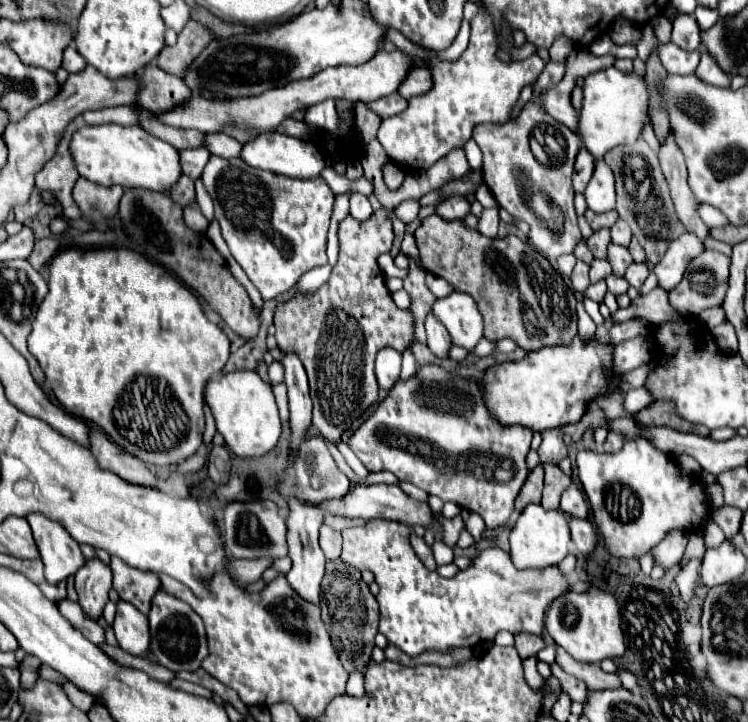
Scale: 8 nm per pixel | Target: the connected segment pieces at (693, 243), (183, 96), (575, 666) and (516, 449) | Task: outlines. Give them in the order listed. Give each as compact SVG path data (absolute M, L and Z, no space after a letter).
M684 232L680 238L676 238L668 246L664 258L654 266L658 286L664 288L666 292L676 288L688 268L688 262L696 258L702 250L704 250L702 240L690 232Z
M148 64L142 70L142 82L144 88L138 94L138 104L148 106L152 112L164 112L172 110L176 106L182 106L192 98L192 90L184 86L184 82L172 74L166 74L156 64Z
M556 646L556 664L564 672L580 678L588 686L588 690L606 690L606 688L618 688L620 686L620 680L616 674L606 674L598 664L576 662L560 646Z
M436 364L420 366L416 376L398 380L388 396L378 404L376 412L350 436L348 446L370 472L390 470L400 480L412 482L428 494L436 494L442 502L454 502L460 508L480 514L490 530L506 524L514 510L514 500L528 476L526 454L530 450L532 430L526 426L504 426L488 414L482 386L466 380Z

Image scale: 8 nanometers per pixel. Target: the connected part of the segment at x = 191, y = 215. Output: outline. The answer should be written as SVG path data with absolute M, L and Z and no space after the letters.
M186 206L186 208L184 208L184 220L186 220L186 224L188 224L192 230L196 230L196 232L206 232L206 228L208 228L208 220L206 220L206 216L200 212L200 206L198 206L198 208Z

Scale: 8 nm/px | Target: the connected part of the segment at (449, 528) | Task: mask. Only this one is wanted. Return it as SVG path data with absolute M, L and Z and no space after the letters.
M434 513L436 520L440 523L443 532L443 542L449 546L455 546L460 535L459 528L464 528L465 525L460 515L452 519L443 517L440 513Z

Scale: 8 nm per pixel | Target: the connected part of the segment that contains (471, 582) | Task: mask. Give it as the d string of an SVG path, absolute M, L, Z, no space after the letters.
M370 520L362 528L346 528L342 538L340 558L360 571L370 570L374 574L374 582L380 588L376 594L380 604L380 632L388 638L390 644L404 650L408 656L416 656L428 650L446 652L450 648L476 646L480 642L492 640L500 630L508 630L512 634L530 632L540 636L546 608L568 588L566 576L556 566L544 570L518 570L514 568L508 552L500 548L482 550L476 558L472 558L472 564L466 570L460 570L454 578L442 578L438 572L430 572L420 562L408 542L408 528L396 522Z

